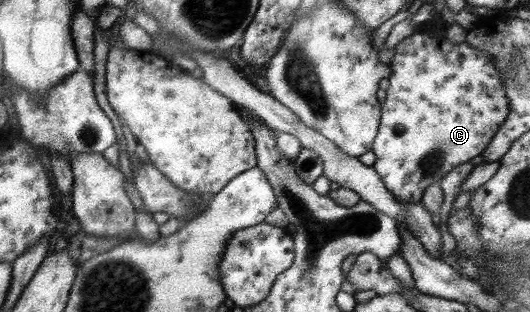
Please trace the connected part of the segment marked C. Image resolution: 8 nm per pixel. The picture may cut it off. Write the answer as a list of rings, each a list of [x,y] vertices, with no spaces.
[[[420,32],[407,36],[400,41],[395,47],[395,54],[390,66],[392,66],[392,75],[388,78],[388,90],[382,93],[381,98],[381,120],[379,123],[378,133],[375,136],[372,152],[375,154],[376,160],[373,164],[374,169],[380,175],[380,179],[384,182],[386,189],[392,196],[396,196],[397,200],[406,203],[420,202],[425,189],[434,183],[439,184],[439,180],[444,177],[446,172],[452,168],[470,161],[470,159],[481,155],[484,147],[488,145],[492,135],[494,135],[502,122],[508,115],[508,101],[504,97],[499,73],[493,66],[493,61],[485,54],[468,46],[466,42],[459,44],[451,44],[446,42],[445,34],[422,34]]]

